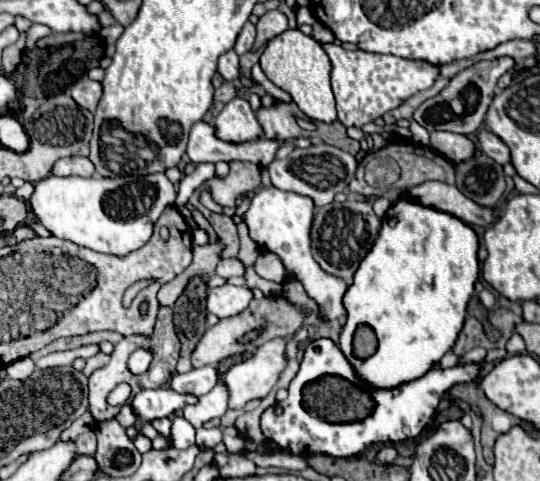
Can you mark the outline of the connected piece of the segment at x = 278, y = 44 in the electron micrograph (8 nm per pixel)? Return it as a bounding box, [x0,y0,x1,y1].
[261,30,337,122]

